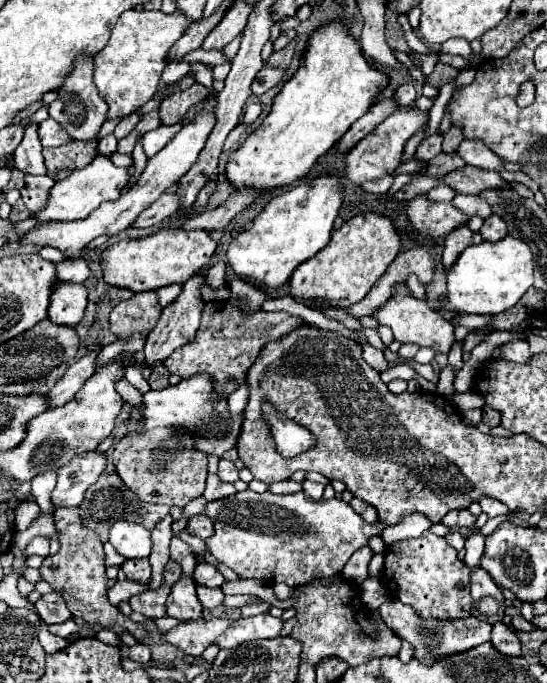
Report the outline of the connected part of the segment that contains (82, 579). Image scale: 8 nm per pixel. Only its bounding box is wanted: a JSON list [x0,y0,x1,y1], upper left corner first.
[39,508,147,642]

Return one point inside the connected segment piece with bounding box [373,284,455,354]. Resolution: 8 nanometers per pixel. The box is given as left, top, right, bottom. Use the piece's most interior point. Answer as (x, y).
(412, 321)

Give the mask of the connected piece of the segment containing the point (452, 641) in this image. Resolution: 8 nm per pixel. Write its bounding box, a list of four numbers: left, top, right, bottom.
[379,598,492,666]

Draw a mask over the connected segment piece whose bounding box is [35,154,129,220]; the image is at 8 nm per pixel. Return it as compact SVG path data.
M97 154L95 160L89 166L85 166L81 170L73 170L73 174L67 180L55 182L55 186L51 188L47 208L43 212L35 214L35 218L43 218L43 220L83 220L93 210L97 210L101 202L117 200L121 196L121 190L127 186L127 182L129 182L129 170L127 168L117 168L107 156Z

